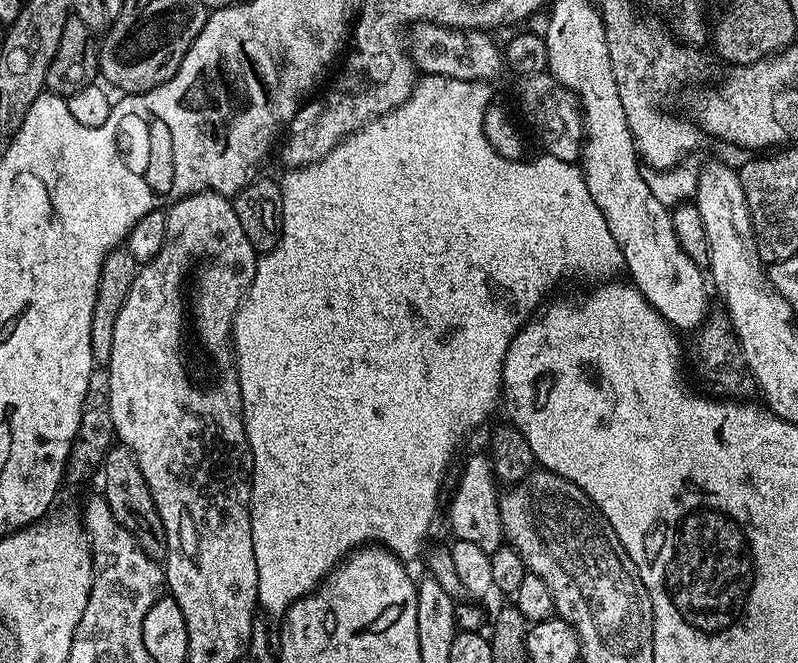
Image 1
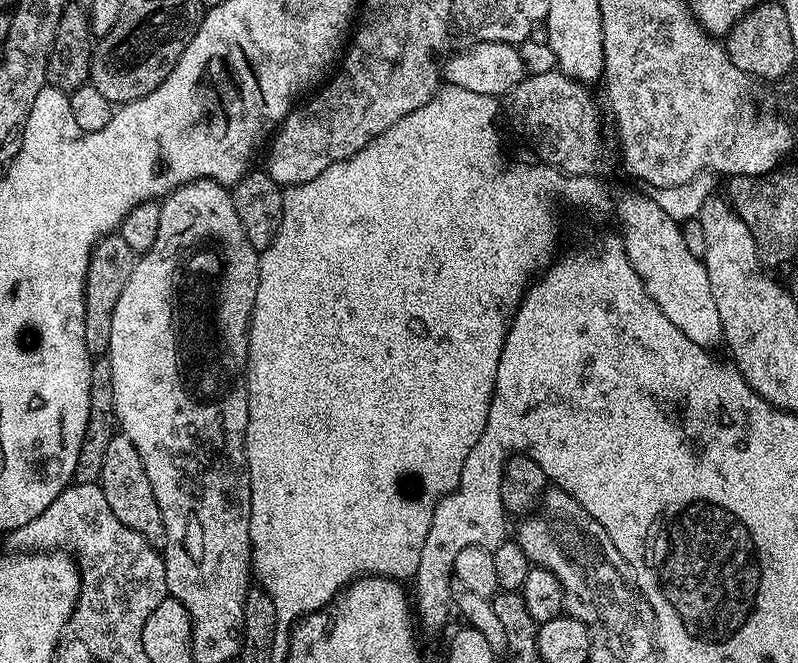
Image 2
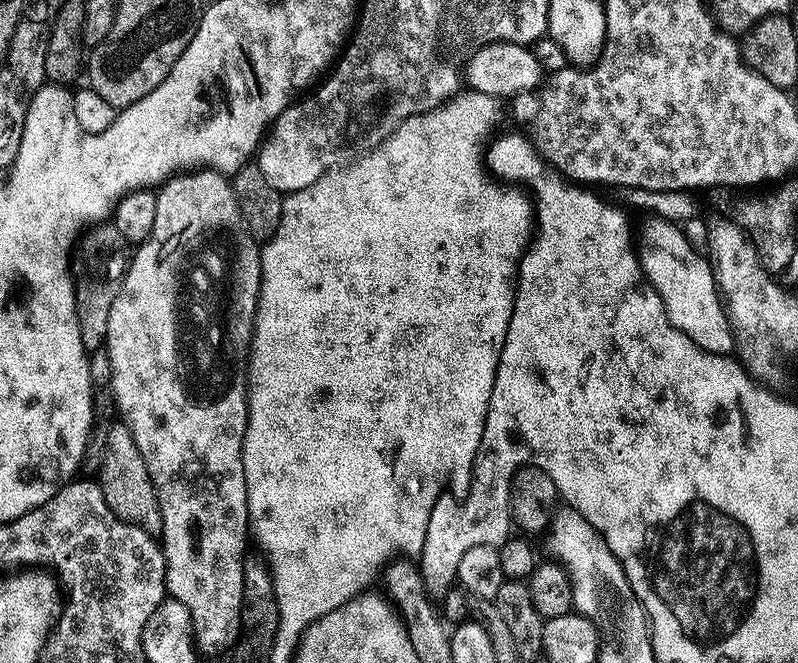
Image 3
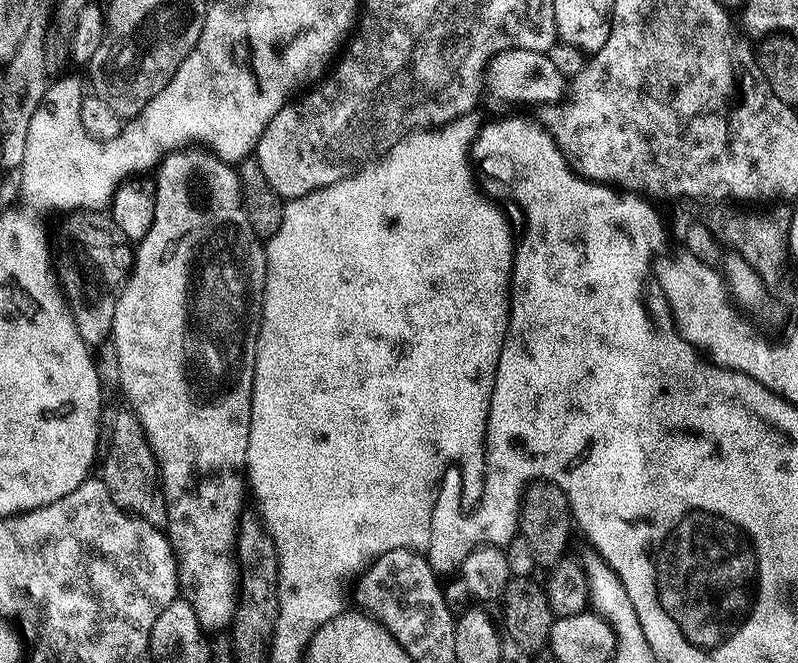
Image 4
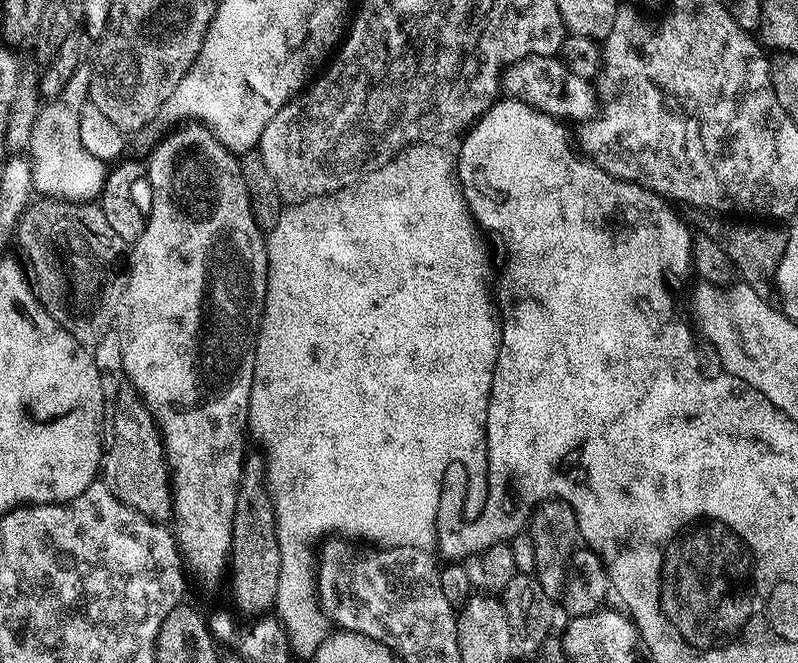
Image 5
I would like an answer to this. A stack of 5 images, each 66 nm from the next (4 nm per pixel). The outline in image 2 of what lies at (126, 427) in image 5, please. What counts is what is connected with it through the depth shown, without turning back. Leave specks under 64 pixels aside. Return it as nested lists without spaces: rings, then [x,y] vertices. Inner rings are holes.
[[[123,434],[116,437],[104,448],[104,457],[100,460],[100,477],[98,483],[102,494],[106,494],[106,502],[110,502],[110,510],[114,510],[114,518],[130,530],[142,534],[146,542],[160,550],[164,547],[164,519],[160,513],[158,502],[154,498],[154,490],[150,486],[150,478],[146,478],[146,466],[130,438]]]

